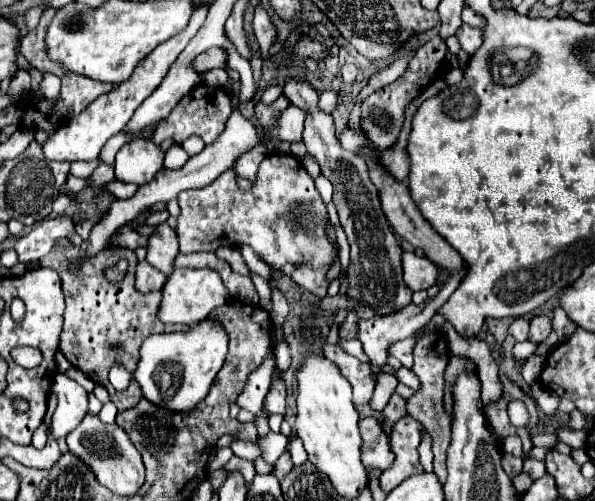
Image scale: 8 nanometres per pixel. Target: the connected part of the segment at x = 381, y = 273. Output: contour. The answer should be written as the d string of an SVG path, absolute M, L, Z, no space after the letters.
M285 78L283 94L291 100L291 104L307 110L305 120L305 132L303 142L307 146L307 152L315 156L315 160L321 166L321 174L327 176L333 184L333 204L337 208L341 226L347 234L349 246L351 246L351 262L347 268L347 280L349 290L347 294L351 298L359 298L365 304L377 308L379 314L391 314L407 304L411 304L411 288L403 282L403 266L401 256L403 250L381 210L379 192L375 190L373 182L367 174L367 164L363 158L355 156L353 152L347 152L339 146L335 138L335 126L331 114L325 114L317 108L319 94L301 78Z

